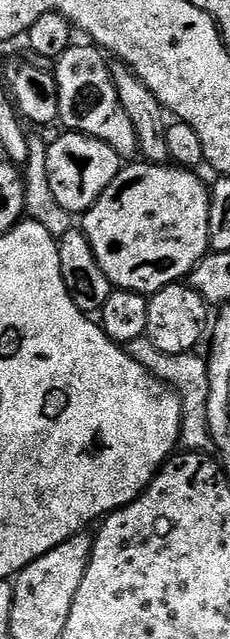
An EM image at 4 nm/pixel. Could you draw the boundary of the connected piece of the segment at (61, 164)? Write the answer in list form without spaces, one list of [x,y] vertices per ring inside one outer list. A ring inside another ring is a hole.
[[[64,132],[48,146],[46,173],[54,200],[73,216],[83,216],[98,196],[110,188],[114,176],[122,169],[122,159],[110,144],[85,134]]]

